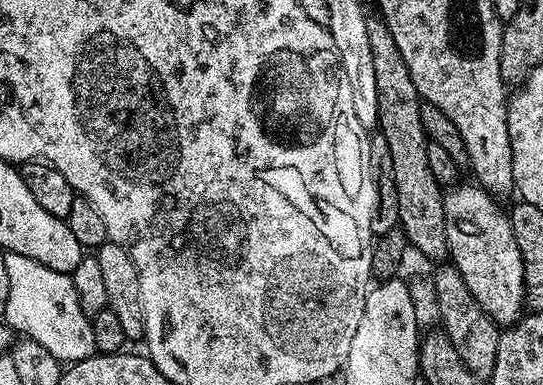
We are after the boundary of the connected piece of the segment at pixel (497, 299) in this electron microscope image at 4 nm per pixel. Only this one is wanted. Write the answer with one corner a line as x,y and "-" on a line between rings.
456,185
445,194
444,220
446,221
446,245
451,266
458,269
466,289
474,293
478,305
498,325
511,325
526,311
524,289
524,262
518,249
518,241
512,232
512,221
500,212
495,198
483,187

